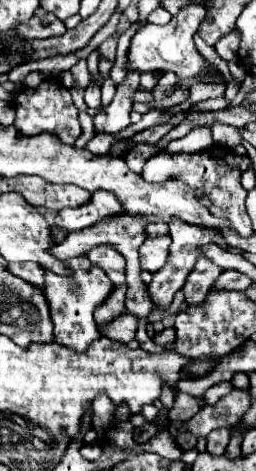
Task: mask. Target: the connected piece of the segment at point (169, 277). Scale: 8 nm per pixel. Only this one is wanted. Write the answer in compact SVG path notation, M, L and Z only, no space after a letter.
M172 220L172 224L170 224L170 236L172 236L172 246L170 246L168 262L166 262L164 268L160 268L154 274L154 280L148 284L148 294L150 294L152 302L154 302L154 306L164 306L164 308L172 302L174 294L184 286L186 276L190 274L190 270L194 268L196 258L200 256L200 246L202 244L216 242L222 248L230 248L224 242L224 238L220 238L220 234L216 234L216 230L208 230L208 228L200 228L200 226L188 226L186 222L180 222L180 220Z

